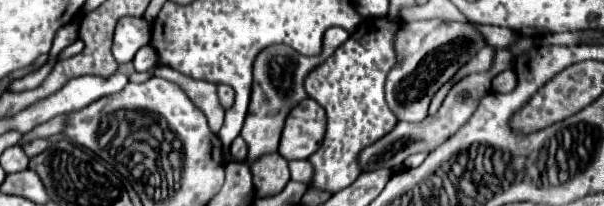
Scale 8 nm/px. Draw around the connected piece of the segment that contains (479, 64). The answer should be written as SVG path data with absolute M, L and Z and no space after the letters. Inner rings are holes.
M483 47L477 55L475 55L475 59L471 61L471 63L465 63L461 69L459 69L459 73L457 75L453 75L453 79L451 81L455 81L455 79L459 79L461 75L469 75L469 73L475 73L475 71L485 71L491 63L491 59L493 59L493 55L495 55L495 51L497 49L489 49L489 47Z

